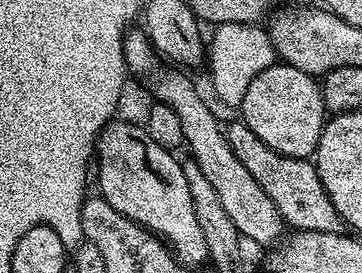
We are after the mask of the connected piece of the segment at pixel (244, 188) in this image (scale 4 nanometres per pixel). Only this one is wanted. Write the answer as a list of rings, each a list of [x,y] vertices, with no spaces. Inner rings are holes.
[[[127,29],[122,35],[127,71],[133,77],[135,74],[138,78],[146,78],[151,92],[154,93],[153,101],[162,102],[168,108],[172,108],[172,112],[176,112],[176,117],[180,120],[180,128],[184,128],[182,140],[185,149],[187,151],[190,149],[189,157],[200,166],[200,171],[204,172],[205,179],[212,184],[214,191],[220,196],[220,202],[224,206],[225,212],[231,218],[232,224],[236,226],[241,237],[246,240],[251,238],[258,246],[273,247],[283,237],[282,230],[284,231],[284,223],[276,204],[272,204],[272,200],[268,200],[268,192],[264,192],[264,188],[260,188],[260,184],[256,184],[252,172],[248,172],[248,168],[244,168],[244,164],[240,164],[236,152],[232,152],[232,144],[226,138],[223,123],[218,123],[218,118],[210,111],[209,104],[198,95],[193,80],[186,75],[189,73],[163,64],[145,29],[134,29]]]

